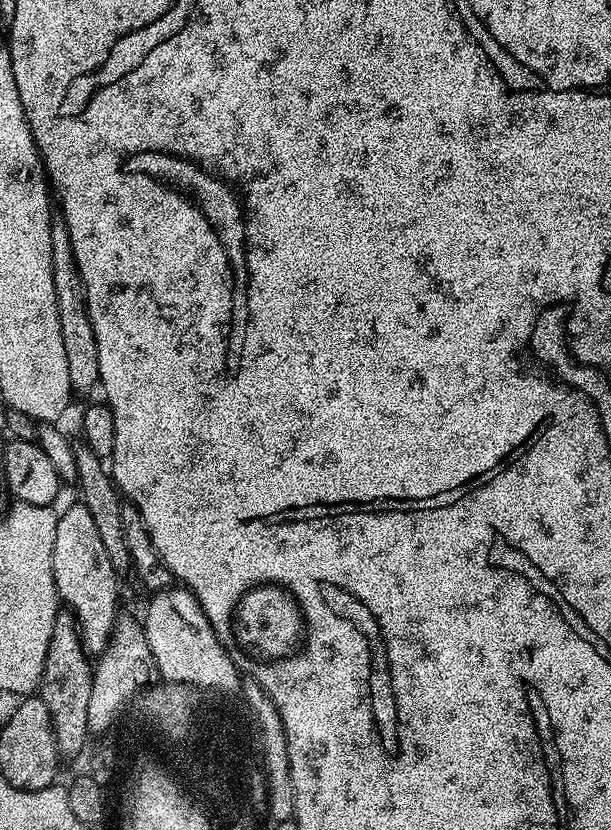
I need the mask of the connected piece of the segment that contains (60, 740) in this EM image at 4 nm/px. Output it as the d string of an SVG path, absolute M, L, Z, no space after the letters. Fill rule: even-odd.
M60 610L56 613L50 644L46 650L46 664L40 679L38 695L50 710L52 733L56 739L56 750L61 757L76 756L84 752L84 744L90 740L88 730L88 703L92 685L92 669L89 653L85 652L80 640L80 629L71 612Z

